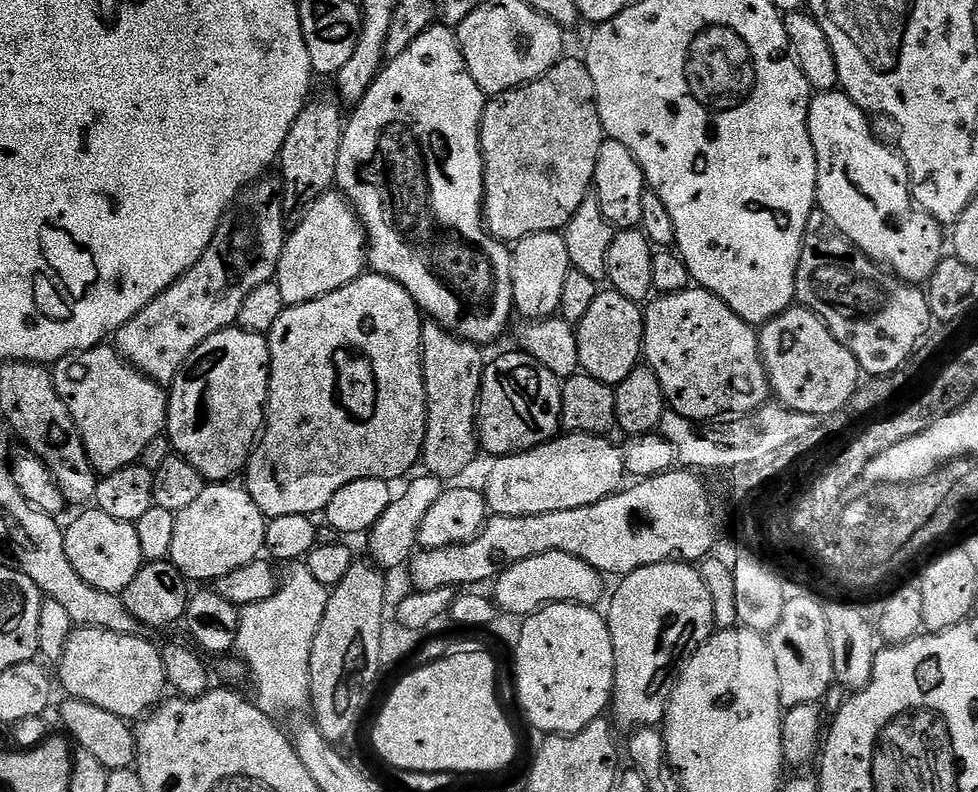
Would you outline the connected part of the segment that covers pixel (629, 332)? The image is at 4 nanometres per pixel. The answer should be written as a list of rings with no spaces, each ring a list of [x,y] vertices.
[[[615,290],[597,291],[590,310],[576,328],[580,368],[604,384],[621,384],[641,363],[644,351],[644,312],[637,301]]]

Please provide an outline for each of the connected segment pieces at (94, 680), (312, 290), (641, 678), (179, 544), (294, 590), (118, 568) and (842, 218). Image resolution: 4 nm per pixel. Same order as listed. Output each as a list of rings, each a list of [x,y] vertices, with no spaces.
[[[83,626],[77,627],[71,634],[70,638],[66,642],[64,647],[64,653],[62,658],[58,662],[58,668],[60,668],[60,684],[62,687],[68,691],[67,695],[69,697],[75,698],[77,700],[85,700],[90,702],[94,706],[98,706],[102,710],[110,710],[110,714],[115,716],[120,716],[124,720],[129,722],[136,722],[141,719],[145,714],[151,713],[153,709],[161,703],[164,688],[166,689],[166,677],[164,674],[164,658],[161,649],[155,648],[148,640],[143,640],[143,635],[140,634],[129,634],[127,632],[111,632],[105,628],[85,628]]]
[[[336,190],[323,192],[299,217],[296,229],[287,233],[276,267],[274,282],[282,290],[285,305],[305,304],[357,280],[366,268],[368,234],[347,196]]]
[[[688,562],[642,566],[623,577],[617,584],[620,585],[608,604],[608,612],[606,611],[610,638],[614,642],[614,686],[610,708],[613,713],[616,711],[617,718],[629,730],[651,729],[663,721],[668,709],[672,687],[677,682],[674,675],[676,659],[679,656],[693,656],[712,637],[716,628],[714,602],[699,571]]]
[[[212,482],[190,502],[181,512],[176,513],[176,525],[174,526],[174,546],[172,547],[171,563],[175,564],[185,580],[220,580],[230,570],[238,570],[238,566],[246,566],[252,560],[257,559],[265,551],[264,529],[266,517],[257,504],[252,501],[252,496],[247,487],[236,485],[236,482]]]
[[[296,562],[287,568],[274,595],[260,603],[247,604],[239,611],[236,635],[235,651],[248,664],[246,672],[256,683],[254,702],[273,718],[291,717],[309,707],[312,699],[310,653],[331,596],[330,590],[311,574],[307,563]]]
[[[95,506],[89,507],[84,511],[88,510],[89,512],[82,513],[72,525],[67,525],[64,528],[66,558],[70,558],[70,566],[74,566],[78,578],[82,578],[82,582],[94,586],[94,590],[123,594],[130,586],[130,582],[134,582],[138,570],[143,568],[146,563],[142,554],[142,546],[138,546],[138,530],[136,529],[136,525],[127,520],[110,518],[110,514],[100,511]]]
[[[829,90],[827,92],[816,92],[812,97],[812,105],[808,108],[808,129],[810,130],[810,142],[814,142],[814,154],[818,162],[818,182],[816,183],[816,203],[819,211],[824,211],[828,215],[828,220],[837,228],[835,231],[839,233],[843,239],[852,241],[861,252],[871,256],[873,260],[881,265],[887,266],[901,280],[909,282],[924,282],[931,276],[933,270],[938,266],[938,262],[942,259],[942,251],[940,252],[940,243],[945,243],[946,236],[942,231],[940,221],[935,220],[931,214],[919,207],[912,198],[912,186],[908,183],[908,164],[904,160],[903,155],[895,147],[887,148],[878,137],[872,133],[873,121],[870,119],[869,113],[861,110],[854,101],[852,101],[843,90]]]

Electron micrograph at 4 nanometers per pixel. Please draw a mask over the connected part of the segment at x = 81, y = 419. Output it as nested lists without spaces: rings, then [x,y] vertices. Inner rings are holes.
[[[101,342],[94,348],[70,352],[54,364],[56,388],[74,418],[88,461],[104,474],[140,458],[148,443],[165,431],[168,418],[165,385],[106,345]]]

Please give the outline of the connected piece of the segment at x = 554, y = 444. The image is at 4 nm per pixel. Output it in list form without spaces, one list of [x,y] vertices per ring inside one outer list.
[[[568,430],[565,433],[565,436],[553,435],[545,439],[548,440],[545,444],[536,444],[525,452],[509,451],[501,455],[504,456],[501,460],[493,462],[488,472],[488,481],[482,485],[489,513],[497,516],[533,516],[550,514],[554,510],[578,510],[582,506],[596,504],[621,487],[620,479],[625,478],[626,471],[624,454],[619,447],[616,449],[604,434],[595,431]]]

